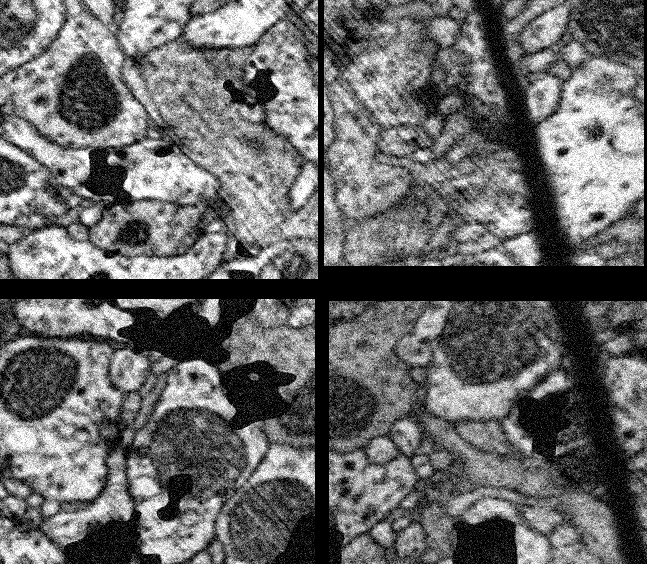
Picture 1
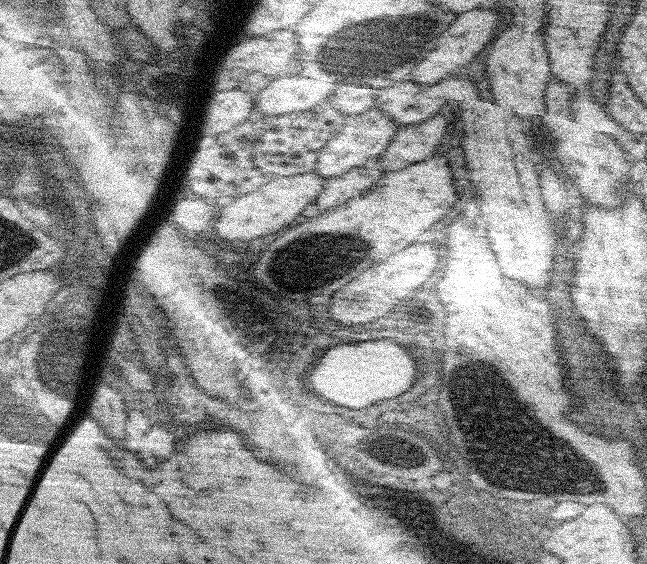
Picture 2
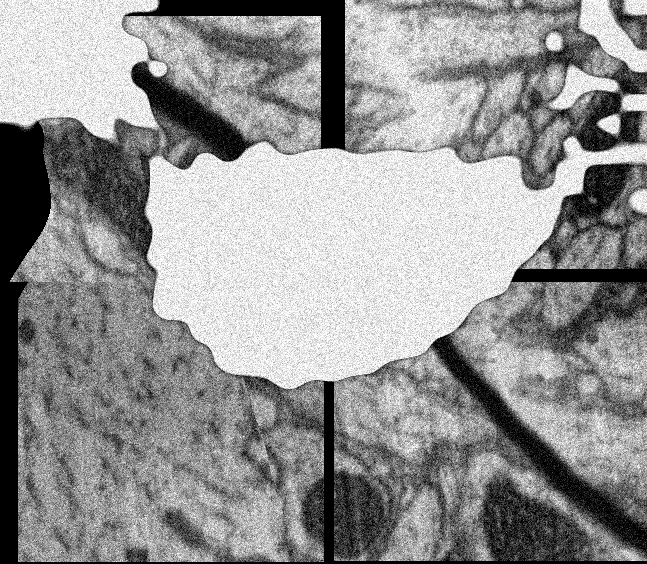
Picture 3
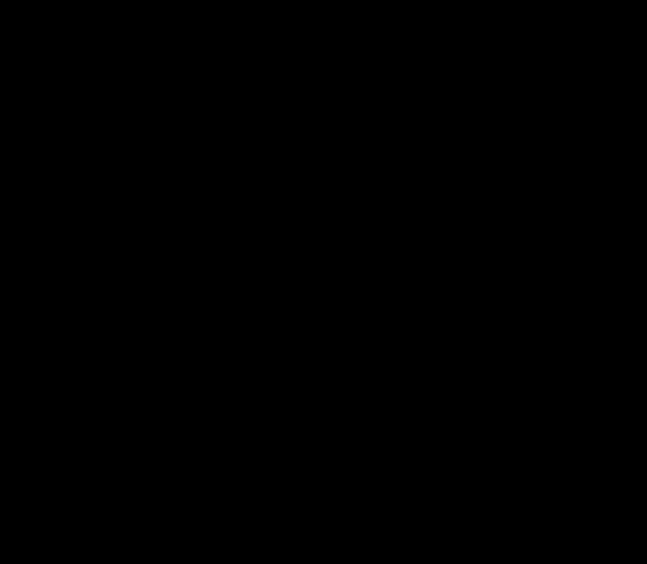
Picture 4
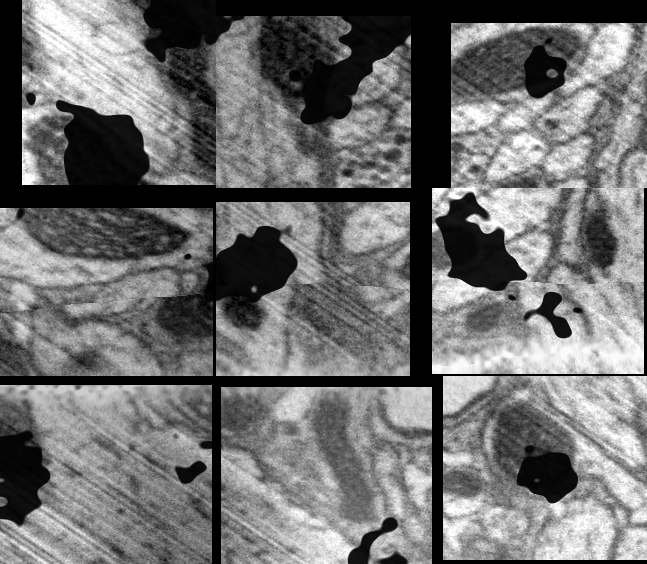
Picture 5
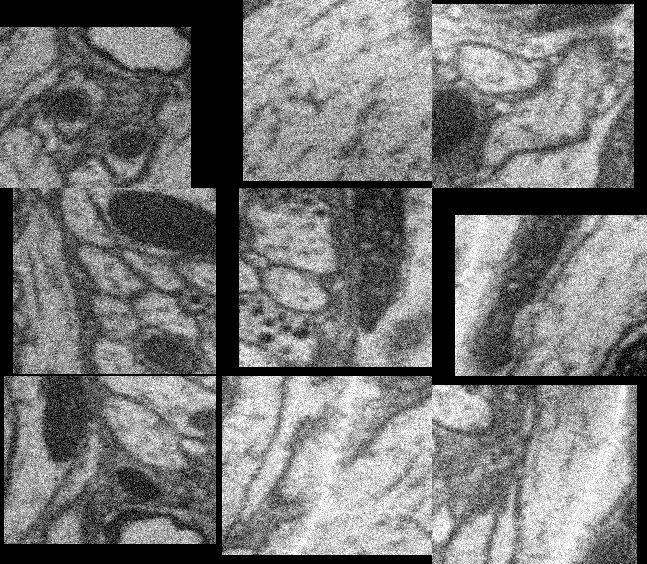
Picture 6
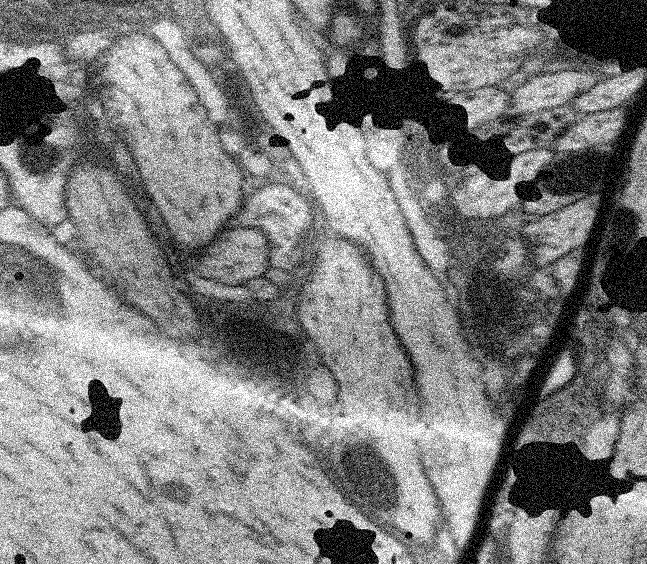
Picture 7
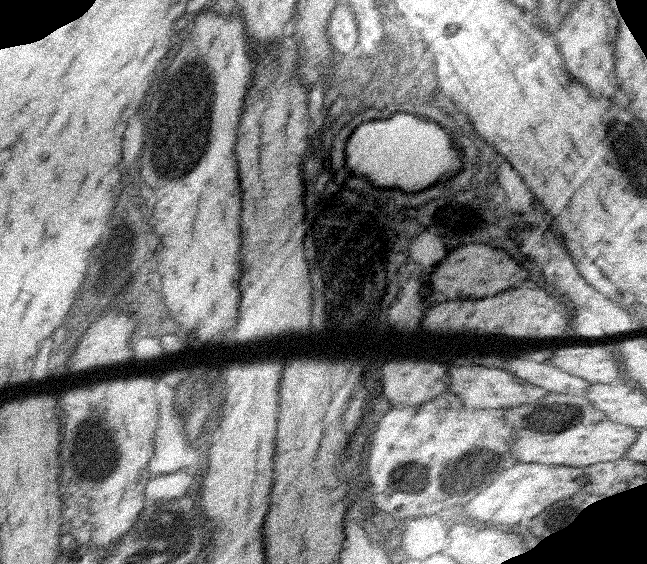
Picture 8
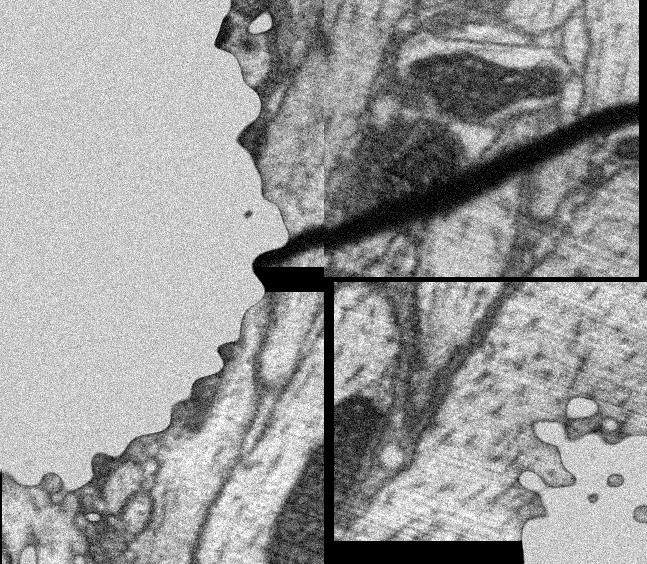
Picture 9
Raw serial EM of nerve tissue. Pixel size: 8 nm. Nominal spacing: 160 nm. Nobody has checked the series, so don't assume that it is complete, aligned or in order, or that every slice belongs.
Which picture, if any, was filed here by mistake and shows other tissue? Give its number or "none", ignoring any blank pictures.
1

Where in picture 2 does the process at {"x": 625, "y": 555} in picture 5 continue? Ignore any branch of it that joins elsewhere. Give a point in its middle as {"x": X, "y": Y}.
{"x": 596, "y": 544}

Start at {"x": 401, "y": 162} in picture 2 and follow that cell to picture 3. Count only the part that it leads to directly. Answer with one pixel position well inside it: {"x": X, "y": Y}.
{"x": 502, "y": 94}

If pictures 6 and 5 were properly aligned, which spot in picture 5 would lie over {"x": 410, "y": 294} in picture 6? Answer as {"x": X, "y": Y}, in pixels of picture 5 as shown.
{"x": 262, "y": 121}

